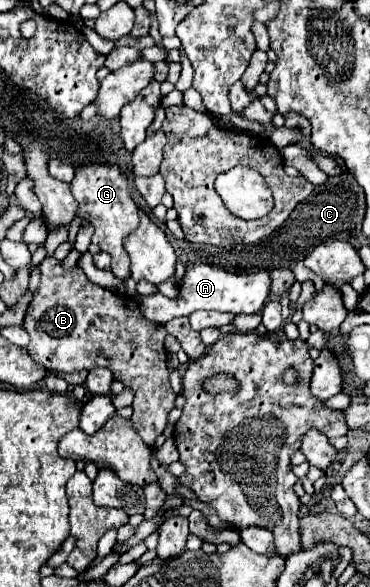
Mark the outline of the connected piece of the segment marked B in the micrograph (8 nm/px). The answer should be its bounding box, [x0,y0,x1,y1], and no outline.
[23,257,177,447]

